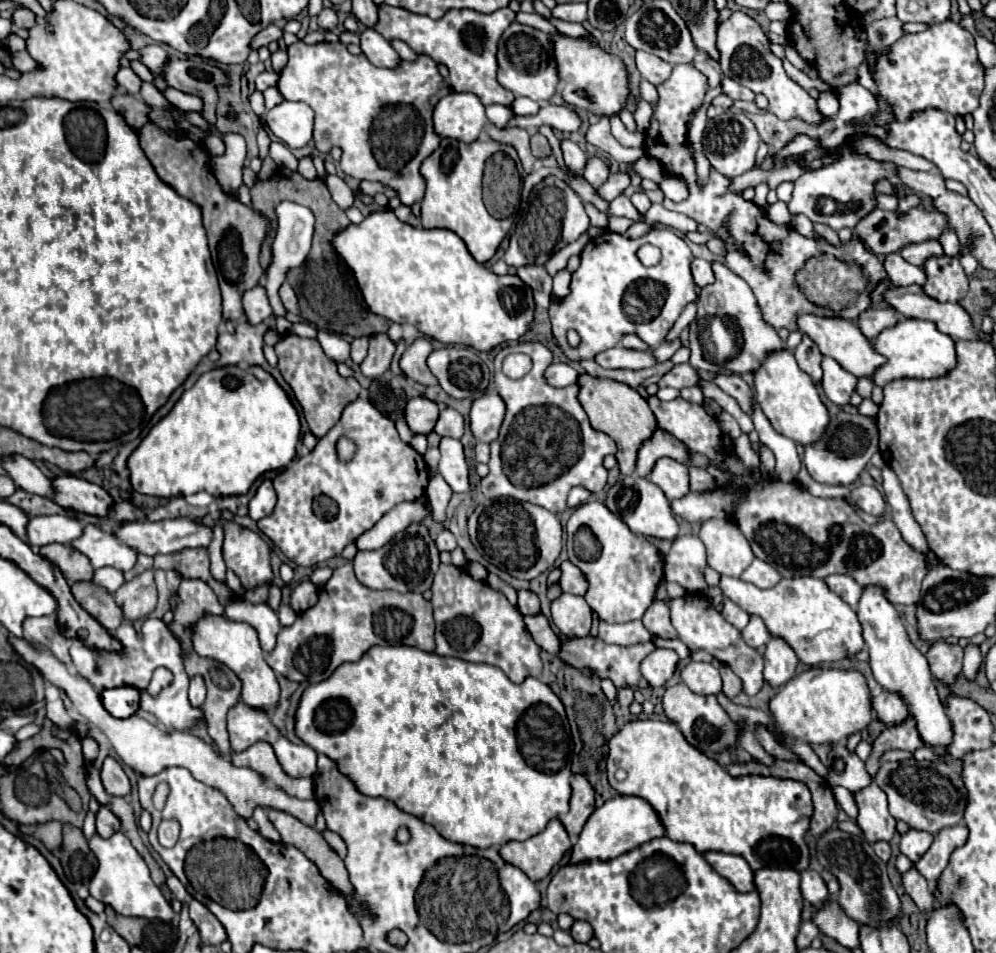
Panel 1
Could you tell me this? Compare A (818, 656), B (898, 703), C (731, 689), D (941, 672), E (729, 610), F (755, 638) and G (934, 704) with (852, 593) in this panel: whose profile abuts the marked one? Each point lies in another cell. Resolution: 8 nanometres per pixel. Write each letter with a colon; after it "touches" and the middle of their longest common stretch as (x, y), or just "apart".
A: touches (837, 594)
B: apart
C: apart
D: apart
E: apart
F: apart
G: touches (859, 597)

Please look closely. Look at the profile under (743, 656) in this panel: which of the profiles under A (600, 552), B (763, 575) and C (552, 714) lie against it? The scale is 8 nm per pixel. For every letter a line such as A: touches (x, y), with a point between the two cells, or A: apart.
A: touches (656, 587)
B: apart
C: apart

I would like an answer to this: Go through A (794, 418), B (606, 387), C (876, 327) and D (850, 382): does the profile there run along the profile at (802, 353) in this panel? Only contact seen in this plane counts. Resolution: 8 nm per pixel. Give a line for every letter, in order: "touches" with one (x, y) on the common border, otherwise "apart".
A: touches (802, 369)
B: apart
C: apart
D: touches (822, 369)

